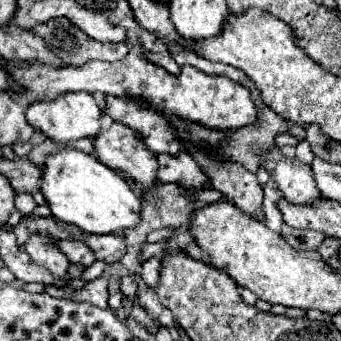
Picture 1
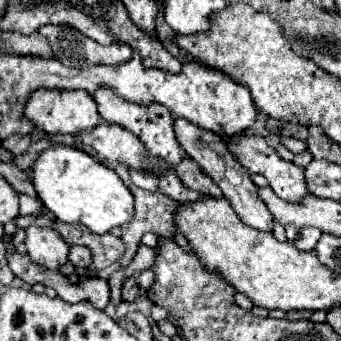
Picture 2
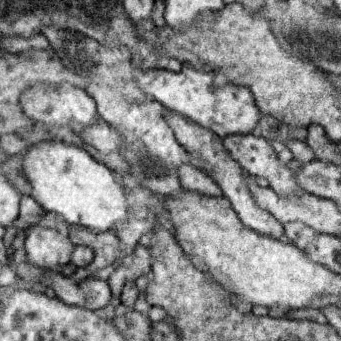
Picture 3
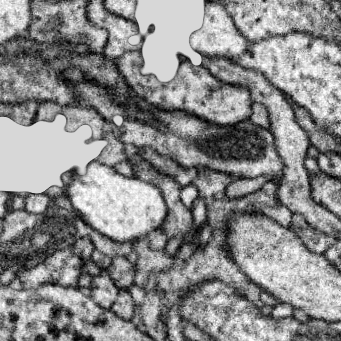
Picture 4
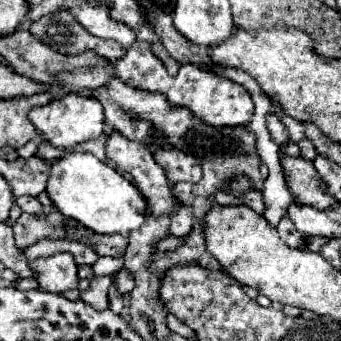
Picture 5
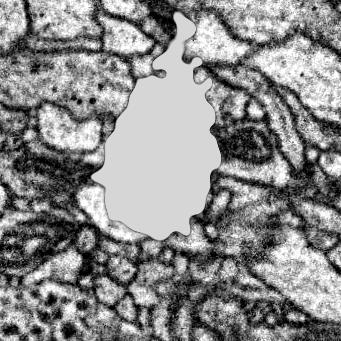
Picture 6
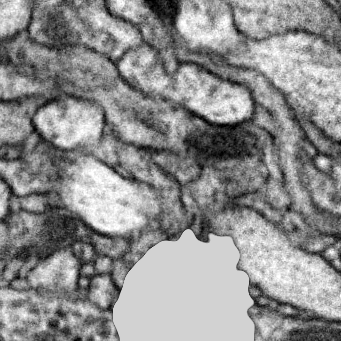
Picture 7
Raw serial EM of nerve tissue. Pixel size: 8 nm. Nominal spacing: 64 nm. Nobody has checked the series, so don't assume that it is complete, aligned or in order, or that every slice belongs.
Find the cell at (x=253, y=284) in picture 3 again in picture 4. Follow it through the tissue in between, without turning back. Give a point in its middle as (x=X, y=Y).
(x=274, y=257)

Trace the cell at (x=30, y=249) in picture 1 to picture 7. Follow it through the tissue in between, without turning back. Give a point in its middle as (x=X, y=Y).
(x=60, y=270)

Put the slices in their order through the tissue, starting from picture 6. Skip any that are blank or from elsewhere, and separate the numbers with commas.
6, 4, 7, 5, 1, 2, 3

